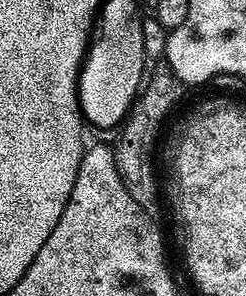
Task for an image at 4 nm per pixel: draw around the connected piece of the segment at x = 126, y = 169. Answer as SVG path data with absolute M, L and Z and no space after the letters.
M156 62L154 67L155 72L152 73L151 80L149 80L149 75L126 115L119 140L113 143L115 164L121 173L121 181L133 197L133 201L137 201L144 209L152 200L152 181L148 167L148 151L151 149L152 135L155 134L156 125L164 126L164 118L178 105L179 90L181 90L179 78L171 72L171 67L167 62Z

